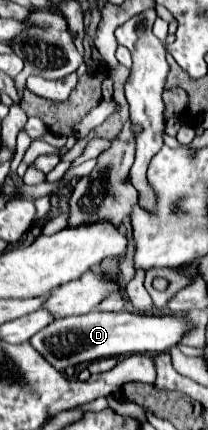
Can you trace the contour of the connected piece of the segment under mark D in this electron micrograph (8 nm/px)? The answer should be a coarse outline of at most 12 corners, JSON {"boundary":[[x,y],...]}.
{"boundary":[[72,315],[30,345],[50,365],[178,345],[182,315]]}

